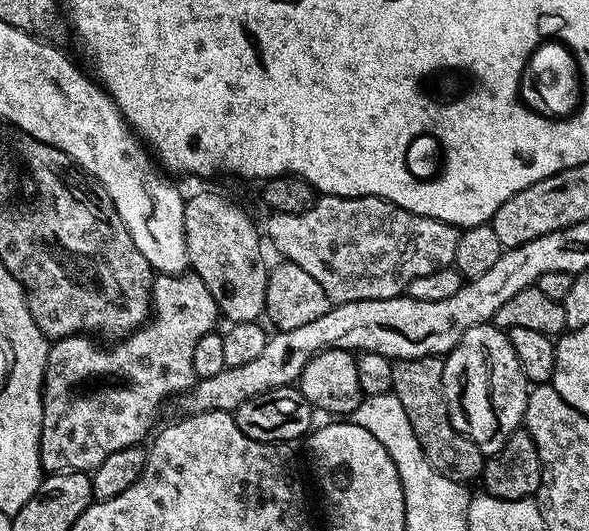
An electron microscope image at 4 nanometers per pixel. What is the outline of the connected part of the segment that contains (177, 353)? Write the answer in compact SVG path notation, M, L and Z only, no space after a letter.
M193 272L158 274L150 287L150 304L152 313L146 325L113 344L97 346L93 337L74 334L70 338L57 339L51 345L42 390L40 460L43 471L94 471L104 464L104 459L112 456L112 452L139 445L142 437L155 429L154 421L162 410L162 401L181 396L194 385L192 351L196 349L196 340L211 333L220 321L218 305L212 292L208 292L208 284L204 284L204 280Z

